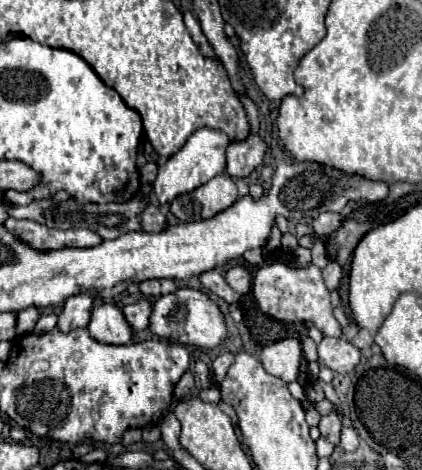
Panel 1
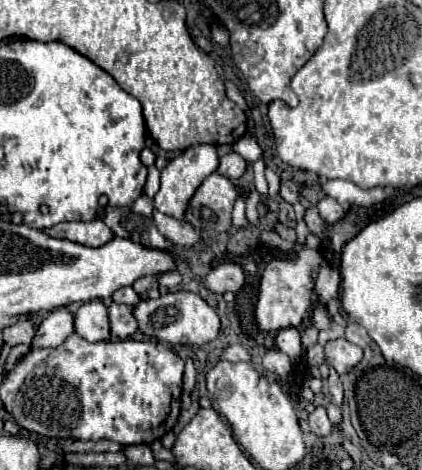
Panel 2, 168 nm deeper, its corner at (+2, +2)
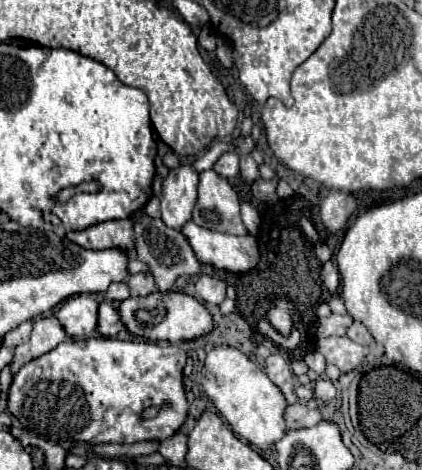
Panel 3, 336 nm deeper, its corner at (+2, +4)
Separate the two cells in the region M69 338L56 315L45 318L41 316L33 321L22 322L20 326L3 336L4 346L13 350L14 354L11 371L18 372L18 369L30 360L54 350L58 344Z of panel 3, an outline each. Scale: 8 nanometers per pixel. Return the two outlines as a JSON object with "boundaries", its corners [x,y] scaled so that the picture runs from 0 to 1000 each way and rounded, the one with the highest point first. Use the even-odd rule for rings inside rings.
{"boundaries":[[[[133,670],[78,679],[78,702],[69,723],[31,740],[26,789],[43,791],[43,785],[71,766],[128,745],[137,732],[164,719],[164,711],[152,702],[147,689],[140,689]]],[[[78,683],[52,685],[47,694],[7,715],[7,732],[21,745],[31,745],[38,736],[57,732],[69,723],[73,706],[78,702]]]]}

